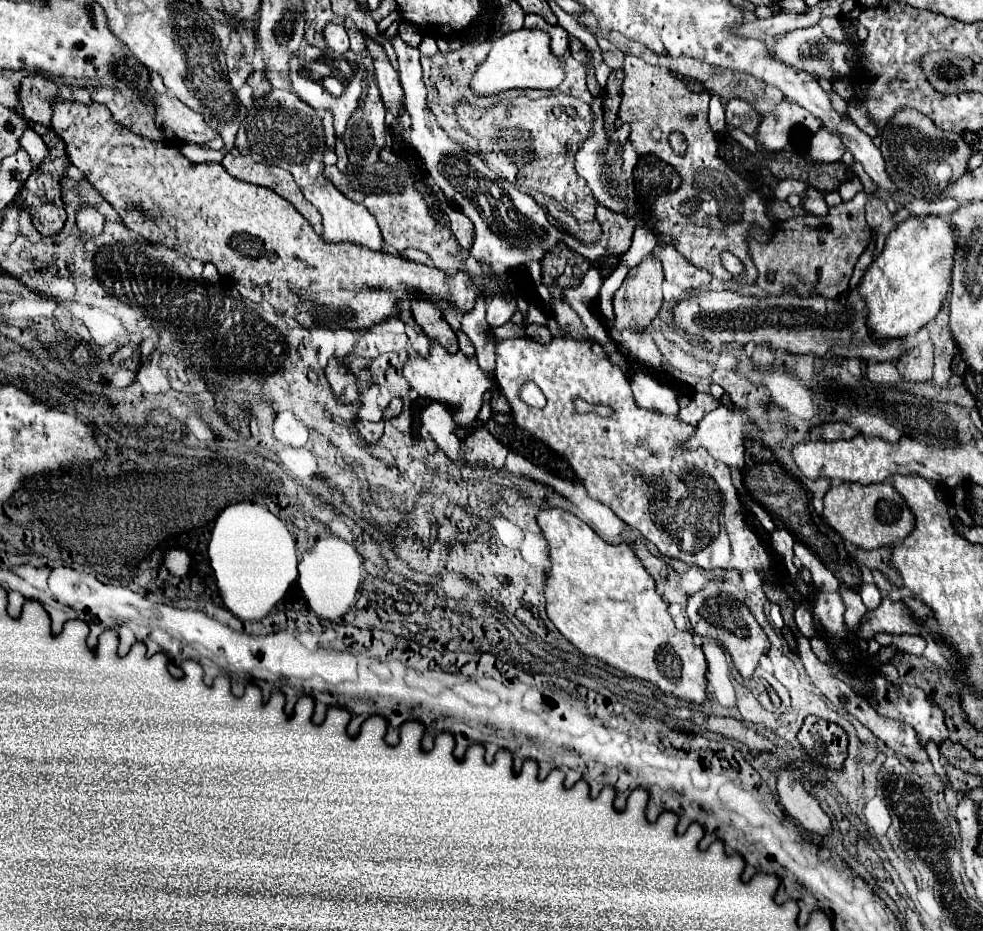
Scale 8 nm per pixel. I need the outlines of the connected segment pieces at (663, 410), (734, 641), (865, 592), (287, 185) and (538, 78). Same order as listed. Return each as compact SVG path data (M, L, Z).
M647 373L633 375L633 395L639 407L649 411L659 411L661 415L677 415L679 403L671 387L657 383Z
M709 583L705 589L699 593L691 595L687 601L687 617L691 621L691 627L697 635L701 637L711 637L715 639L733 659L733 665L741 673L743 679L751 679L753 671L759 665L759 657L769 651L769 641L755 617L749 613L749 609L737 601L725 597L715 583Z
M863 583L859 595L861 595L861 599L863 599L863 603L865 603L867 609L875 609L875 607L879 607L879 603L881 603L881 593L879 593L877 585L867 585L867 583Z
M227 153L223 157L221 165L235 179L241 179L241 181L247 181L247 183L253 183L253 185L261 185L261 187L275 191L279 197L289 201L309 221L311 227L321 225L319 211L303 197L303 193L299 191L299 185L295 183L295 179L289 171L285 171L281 167L273 167L273 165L255 163L253 159L247 159L243 155L233 157L231 153Z
M519 29L493 37L491 51L475 71L469 87L475 95L489 97L513 89L555 89L563 77L561 61L551 55L549 35L539 29Z

